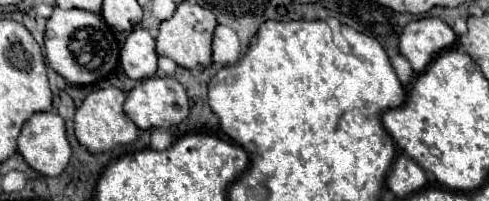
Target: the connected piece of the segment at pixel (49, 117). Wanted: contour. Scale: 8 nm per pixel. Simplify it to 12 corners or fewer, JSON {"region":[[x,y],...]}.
{"region":[[34,113],[18,151],[38,173],[58,177],[72,155],[64,119]]}

